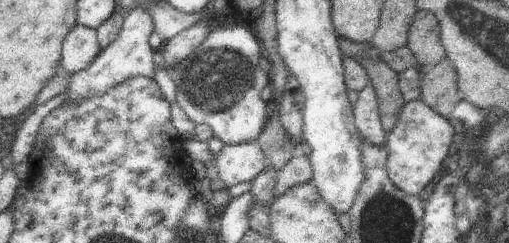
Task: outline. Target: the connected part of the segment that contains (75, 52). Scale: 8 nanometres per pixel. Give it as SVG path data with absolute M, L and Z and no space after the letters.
M76 24L62 43L59 70L77 74L84 71L101 52L97 30Z

